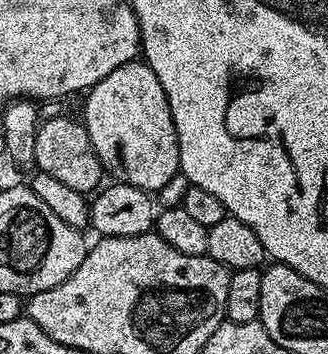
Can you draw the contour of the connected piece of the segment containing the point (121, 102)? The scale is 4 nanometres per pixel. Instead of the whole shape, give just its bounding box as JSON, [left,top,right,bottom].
[81,61,179,193]

